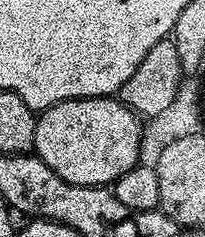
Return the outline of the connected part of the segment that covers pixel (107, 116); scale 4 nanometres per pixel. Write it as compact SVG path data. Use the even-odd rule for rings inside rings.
M119 98L71 99L37 114L34 154L70 185L108 187L139 164L143 133L141 116Z

